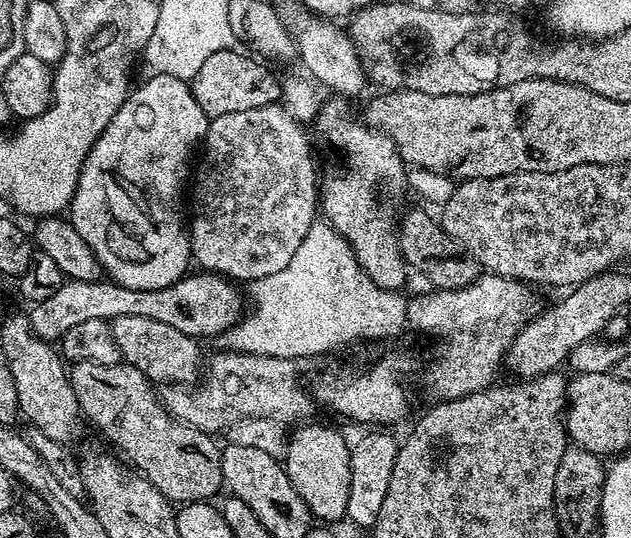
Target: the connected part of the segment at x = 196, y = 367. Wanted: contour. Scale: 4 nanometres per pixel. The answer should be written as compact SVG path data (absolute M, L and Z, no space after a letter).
M123 316L110 323L113 336L117 340L122 361L137 368L153 384L170 384L172 386L190 387L198 383L205 369L205 353L196 339L185 332L177 332L161 320L149 320L149 316Z

